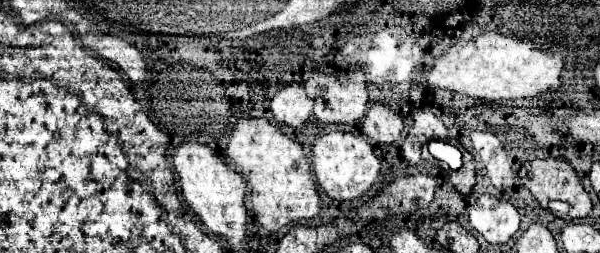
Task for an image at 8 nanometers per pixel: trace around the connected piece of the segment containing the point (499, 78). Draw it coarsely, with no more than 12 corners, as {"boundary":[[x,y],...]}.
{"boundary":[[482,32],[426,72],[434,90],[514,100],[556,90],[564,60]]}

